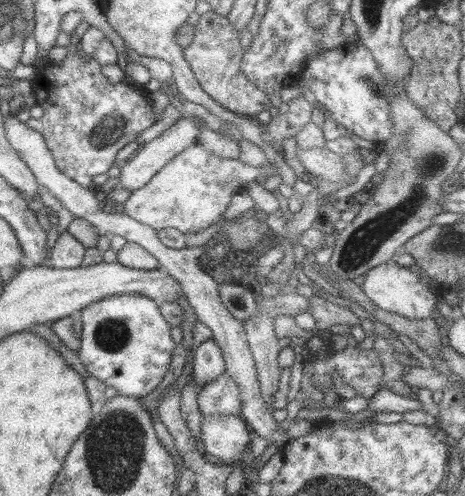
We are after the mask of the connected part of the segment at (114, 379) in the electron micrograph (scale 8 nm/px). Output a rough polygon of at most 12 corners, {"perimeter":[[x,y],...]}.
{"perimeter":[[124,294],[82,308],[88,377],[140,400],[174,349],[158,304]]}

